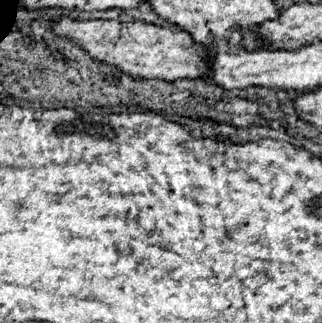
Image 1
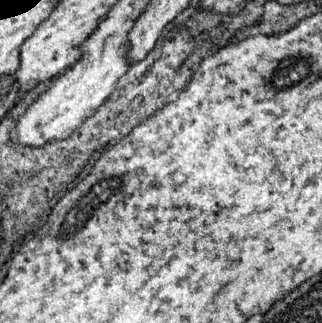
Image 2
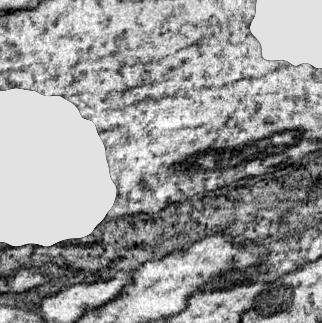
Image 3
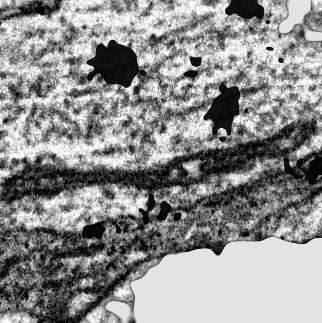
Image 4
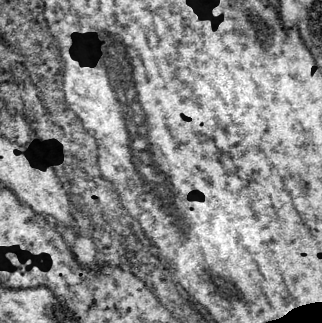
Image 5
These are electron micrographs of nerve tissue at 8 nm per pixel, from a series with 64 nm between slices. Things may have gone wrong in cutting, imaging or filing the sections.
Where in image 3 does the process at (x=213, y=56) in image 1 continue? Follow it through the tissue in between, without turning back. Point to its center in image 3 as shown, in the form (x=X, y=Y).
(x=61, y=311)

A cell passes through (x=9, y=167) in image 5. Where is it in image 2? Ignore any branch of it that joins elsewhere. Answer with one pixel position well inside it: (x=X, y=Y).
(x=73, y=95)

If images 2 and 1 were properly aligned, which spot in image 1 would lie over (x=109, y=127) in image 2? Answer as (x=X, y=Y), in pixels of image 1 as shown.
(x=161, y=100)

